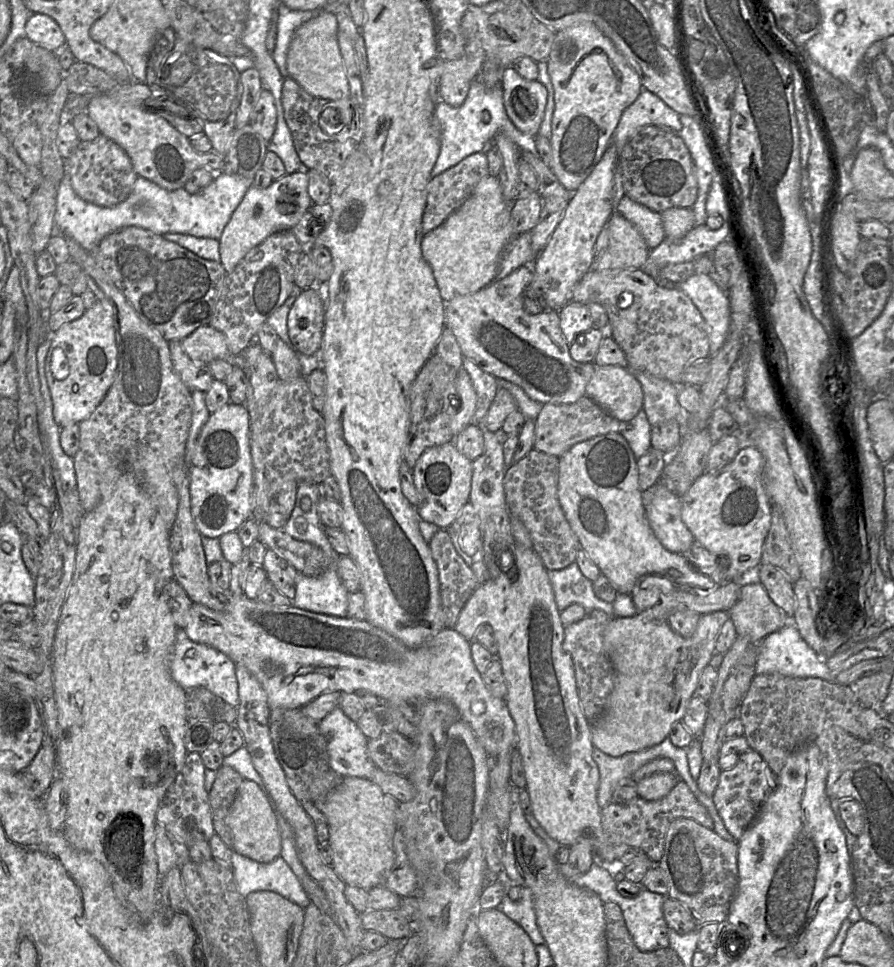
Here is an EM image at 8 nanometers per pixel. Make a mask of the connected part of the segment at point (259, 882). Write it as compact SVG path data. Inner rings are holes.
M233 852L231 863L236 887L242 896L268 890L280 894L303 909L311 903L300 880L281 856L269 863L259 863Z

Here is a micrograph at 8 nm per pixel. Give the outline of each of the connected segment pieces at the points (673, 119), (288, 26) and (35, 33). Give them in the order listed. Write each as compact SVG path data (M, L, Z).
M642 88L636 100L623 111L613 133L611 145L617 150L617 164L628 139L646 125L656 125L675 132L682 128L680 115L657 95Z
M283 3L278 6L278 23L275 48L271 52L281 75L286 78L289 76L286 59L292 37L295 31L303 23L318 16L323 12L322 9L313 10L293 10Z
M33 13L28 18L25 37L51 51L60 51L66 46L65 36L58 23L43 13Z

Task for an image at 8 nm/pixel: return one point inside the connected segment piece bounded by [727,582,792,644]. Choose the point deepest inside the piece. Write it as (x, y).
(754, 615)

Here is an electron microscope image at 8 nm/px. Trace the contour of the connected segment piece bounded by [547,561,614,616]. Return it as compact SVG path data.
M574 561L561 570L547 570L559 612L572 604L579 604L588 611L601 610L609 616L614 615L613 603L599 599L592 588L592 582L580 571Z

